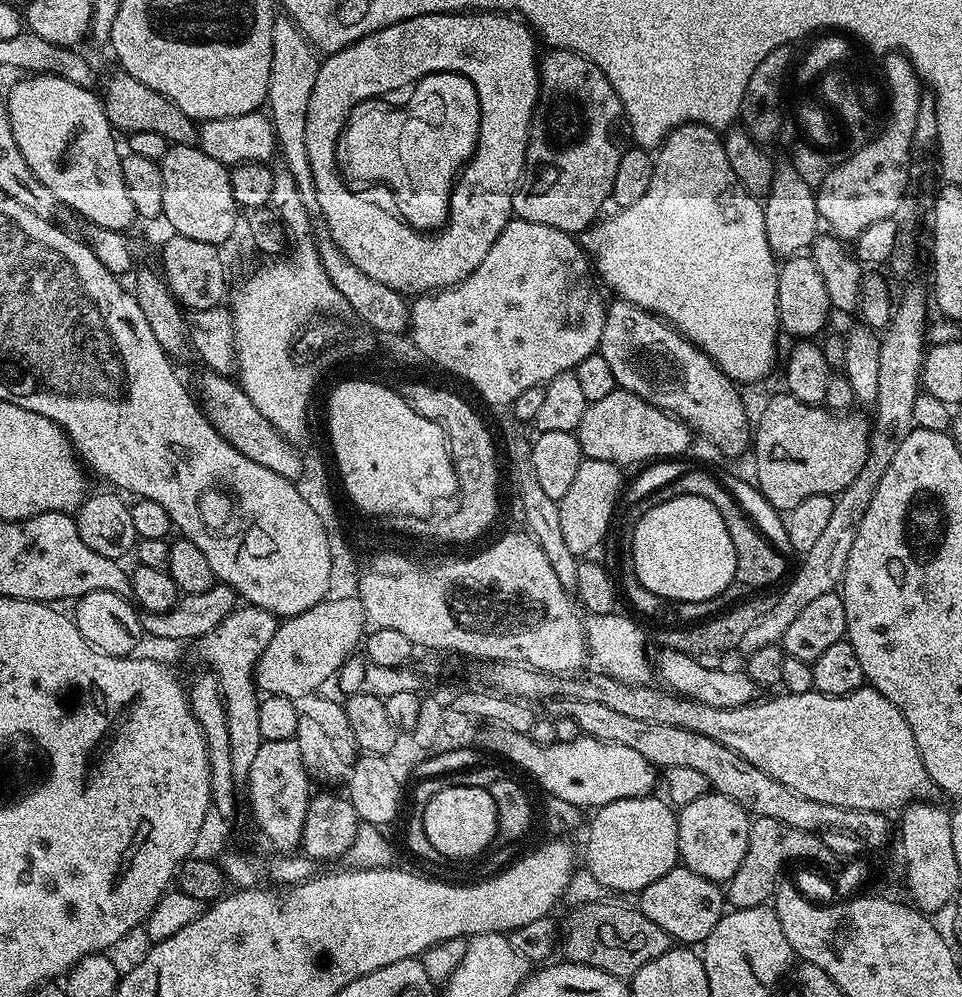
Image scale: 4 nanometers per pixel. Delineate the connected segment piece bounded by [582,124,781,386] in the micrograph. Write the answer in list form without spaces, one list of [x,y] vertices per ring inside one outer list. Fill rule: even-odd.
[[[680,124],[673,128],[655,153],[654,178],[650,178],[646,194],[642,194],[642,198],[638,198],[634,206],[620,209],[616,218],[593,223],[592,227],[583,233],[582,247],[594,265],[595,275],[603,283],[605,280],[616,291],[615,295],[619,299],[625,304],[633,304],[647,312],[655,312],[660,319],[667,320],[673,328],[679,330],[681,336],[701,348],[716,363],[716,367],[721,368],[737,385],[756,384],[763,376],[771,374],[772,363],[776,360],[776,332],[781,331],[780,315],[776,309],[778,260],[770,250],[770,242],[766,242],[764,205],[740,185],[734,170],[730,170],[730,158],[726,158],[724,142],[717,129],[707,128],[705,124]]]

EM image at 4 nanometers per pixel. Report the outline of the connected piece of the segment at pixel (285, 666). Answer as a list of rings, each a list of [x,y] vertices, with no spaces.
[[[355,595],[332,599],[326,598],[302,614],[287,617],[277,627],[270,646],[262,650],[256,663],[254,679],[261,693],[290,697],[295,697],[296,692],[315,693],[315,688],[322,687],[331,676],[333,679],[345,660],[357,651],[368,624],[366,610]]]

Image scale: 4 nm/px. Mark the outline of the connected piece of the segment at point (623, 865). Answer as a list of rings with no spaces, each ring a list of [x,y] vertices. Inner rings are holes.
[[[659,795],[635,796],[622,798],[618,802],[610,802],[606,806],[595,809],[591,813],[588,830],[588,849],[584,852],[583,862],[590,874],[594,874],[609,893],[632,892],[638,894],[650,882],[658,882],[662,874],[670,874],[680,860],[679,852],[679,822],[677,813],[667,799]]]

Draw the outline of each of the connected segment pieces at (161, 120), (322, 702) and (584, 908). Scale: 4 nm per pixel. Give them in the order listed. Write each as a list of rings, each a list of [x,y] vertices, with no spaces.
[[[116,70],[108,80],[108,96],[103,97],[104,109],[108,112],[108,120],[113,129],[120,134],[131,134],[146,130],[149,134],[162,134],[172,144],[196,144],[198,140],[197,121],[191,120],[170,98],[158,94],[158,90],[150,90],[138,78],[128,72]]]
[[[312,694],[303,699],[305,702],[300,706],[299,730],[294,739],[299,744],[303,765],[306,766],[311,779],[324,782],[326,786],[343,785],[353,773],[360,756],[357,740],[343,705],[339,701],[336,703],[328,698],[318,697]]]
[[[601,902],[573,907],[568,921],[562,924],[562,931],[558,936],[558,948],[561,953],[564,951],[563,959],[567,963],[585,964],[602,970],[606,974],[631,978],[638,970],[642,970],[642,966],[646,966],[646,962],[650,962],[654,958],[662,958],[662,954],[669,952],[674,947],[674,941],[670,934],[666,934],[666,930],[662,930],[662,926],[650,922],[650,918],[646,918],[646,914],[642,914],[639,907],[627,908],[624,904],[610,903]]]

